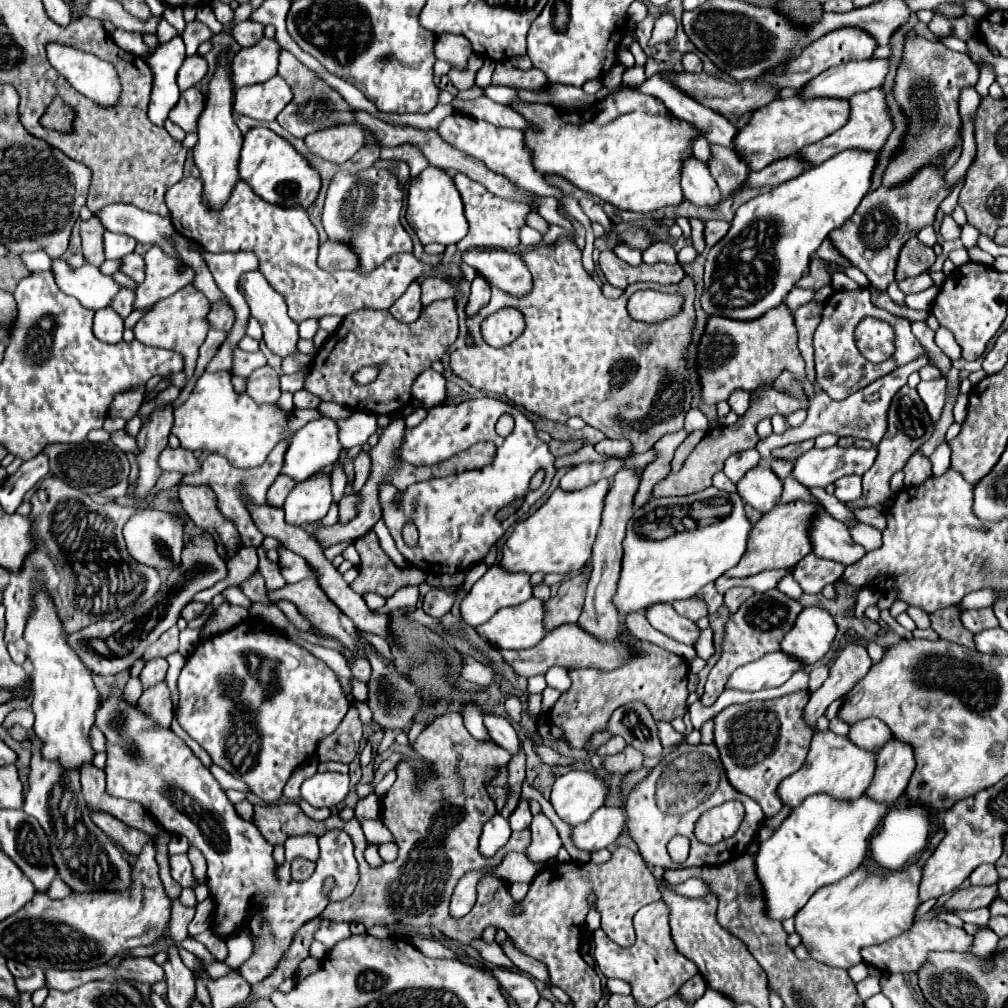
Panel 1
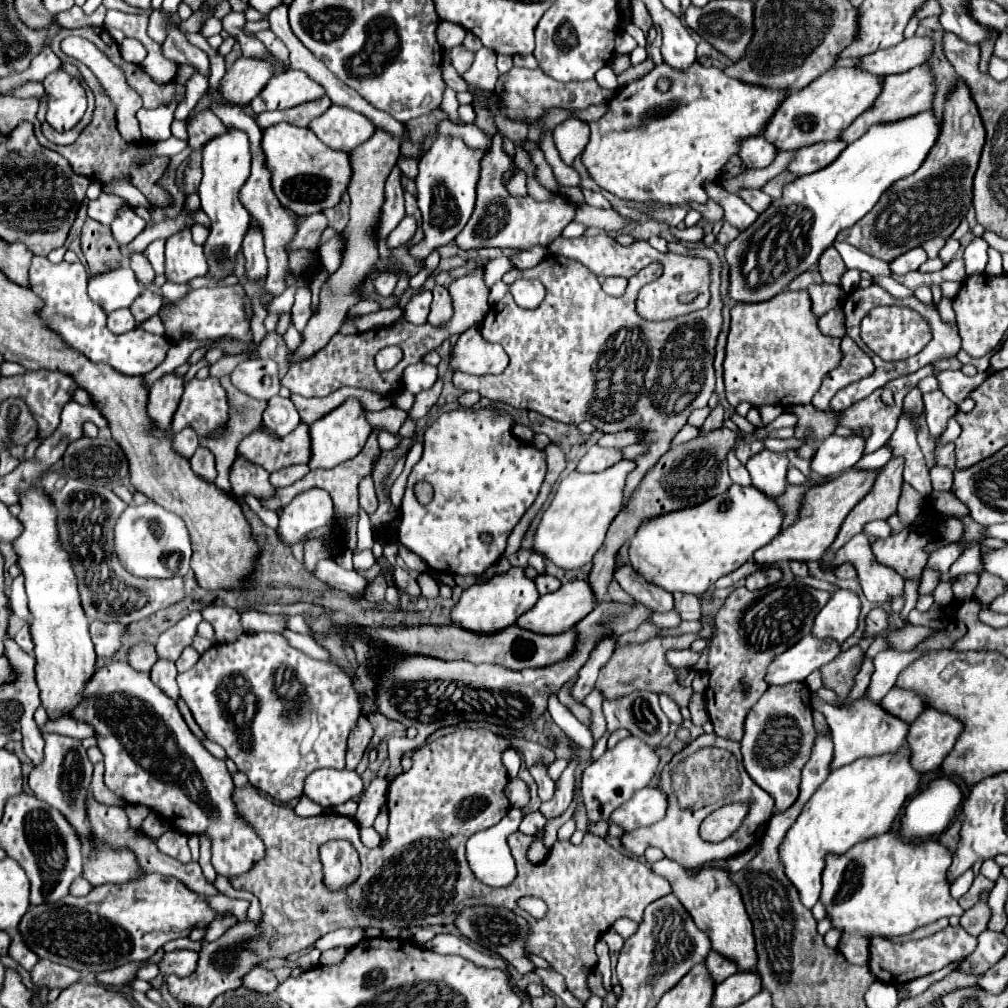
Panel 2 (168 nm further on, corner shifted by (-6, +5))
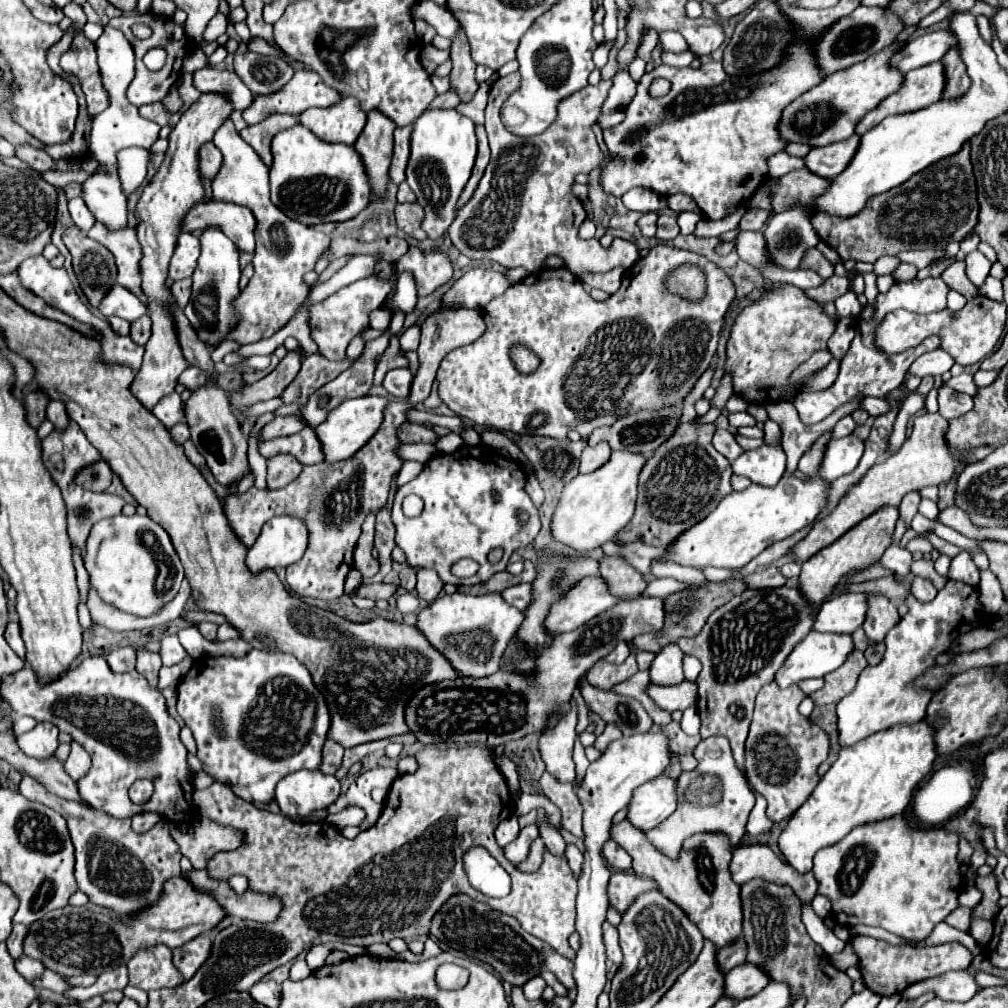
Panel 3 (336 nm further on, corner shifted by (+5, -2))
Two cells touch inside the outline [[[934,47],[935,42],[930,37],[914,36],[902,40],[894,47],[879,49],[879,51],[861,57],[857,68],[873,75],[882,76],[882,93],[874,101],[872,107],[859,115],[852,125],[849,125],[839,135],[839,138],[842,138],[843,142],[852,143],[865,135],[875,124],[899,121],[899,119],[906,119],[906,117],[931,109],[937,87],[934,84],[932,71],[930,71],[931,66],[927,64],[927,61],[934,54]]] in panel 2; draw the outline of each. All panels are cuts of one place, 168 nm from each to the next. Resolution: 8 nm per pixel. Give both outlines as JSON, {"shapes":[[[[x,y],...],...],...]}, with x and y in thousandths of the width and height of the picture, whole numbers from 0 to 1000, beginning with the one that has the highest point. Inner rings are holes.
{"shapes":[[[[903,37],[887,47],[854,57],[850,67],[875,77],[898,72],[911,64],[920,63],[927,54],[927,47],[928,42],[923,37]]],[[[923,63],[911,64],[906,68],[902,68],[902,70],[898,70],[898,72],[880,74],[879,77],[876,77],[875,92],[867,100],[865,106],[860,108],[855,114],[852,114],[845,121],[845,124],[842,124],[832,134],[832,137],[835,137],[836,141],[845,142],[853,138],[855,134],[858,134],[863,129],[863,126],[868,123],[892,120],[892,118],[899,118],[899,116],[924,108],[930,86],[927,83],[927,76],[925,76],[923,66]]]]}

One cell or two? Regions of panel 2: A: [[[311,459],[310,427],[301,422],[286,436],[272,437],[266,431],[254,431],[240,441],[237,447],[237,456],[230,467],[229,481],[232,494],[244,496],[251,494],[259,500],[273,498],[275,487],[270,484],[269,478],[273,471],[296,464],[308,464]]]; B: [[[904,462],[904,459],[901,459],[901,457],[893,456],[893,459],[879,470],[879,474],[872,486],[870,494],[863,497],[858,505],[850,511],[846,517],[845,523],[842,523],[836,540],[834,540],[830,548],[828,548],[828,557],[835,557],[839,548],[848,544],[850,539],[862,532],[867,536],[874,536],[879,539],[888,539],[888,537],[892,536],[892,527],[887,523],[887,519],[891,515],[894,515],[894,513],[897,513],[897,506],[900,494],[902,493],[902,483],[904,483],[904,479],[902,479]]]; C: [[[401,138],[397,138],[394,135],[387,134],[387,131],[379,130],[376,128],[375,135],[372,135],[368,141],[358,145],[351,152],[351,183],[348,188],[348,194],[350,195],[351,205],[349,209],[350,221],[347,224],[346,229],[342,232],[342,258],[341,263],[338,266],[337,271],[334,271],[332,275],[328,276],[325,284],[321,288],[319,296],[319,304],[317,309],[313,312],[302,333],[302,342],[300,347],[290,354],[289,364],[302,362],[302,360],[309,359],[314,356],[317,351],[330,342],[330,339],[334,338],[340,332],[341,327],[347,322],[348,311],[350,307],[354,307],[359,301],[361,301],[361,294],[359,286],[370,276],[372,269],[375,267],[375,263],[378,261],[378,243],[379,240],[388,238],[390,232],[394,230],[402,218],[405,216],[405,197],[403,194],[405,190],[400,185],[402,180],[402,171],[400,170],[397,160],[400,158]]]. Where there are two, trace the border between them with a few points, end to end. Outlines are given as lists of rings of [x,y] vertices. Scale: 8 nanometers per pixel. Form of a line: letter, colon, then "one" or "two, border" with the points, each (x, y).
A: two, border (237, 456), (240, 455), (251, 462), (257, 463), (269, 474)
B: two, border (886, 521), (883, 519), (872, 520), (864, 527), (864, 531)
C: two, border (396, 163), (384, 183), (384, 199), (376, 232), (379, 239)

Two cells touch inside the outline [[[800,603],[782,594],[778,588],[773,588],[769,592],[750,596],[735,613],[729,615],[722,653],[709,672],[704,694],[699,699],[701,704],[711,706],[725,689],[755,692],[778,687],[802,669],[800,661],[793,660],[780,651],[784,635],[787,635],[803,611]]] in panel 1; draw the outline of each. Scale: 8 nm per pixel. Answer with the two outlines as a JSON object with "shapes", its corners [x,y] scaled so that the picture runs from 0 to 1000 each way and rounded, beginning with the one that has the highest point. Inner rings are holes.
{"shapes":[[[[767,583],[763,587],[749,588],[726,610],[723,610],[719,624],[714,654],[703,667],[698,683],[698,688],[694,691],[695,698],[705,700],[710,693],[719,686],[719,679],[728,666],[733,661],[738,661],[742,657],[752,655],[754,652],[765,647],[774,646],[774,637],[782,625],[788,621],[797,601],[794,596],[786,595],[776,589],[772,583]]],[[[776,646],[765,647],[752,655],[733,661],[722,673],[719,684],[749,687],[769,683],[780,678],[795,664],[794,656],[787,655]]]]}

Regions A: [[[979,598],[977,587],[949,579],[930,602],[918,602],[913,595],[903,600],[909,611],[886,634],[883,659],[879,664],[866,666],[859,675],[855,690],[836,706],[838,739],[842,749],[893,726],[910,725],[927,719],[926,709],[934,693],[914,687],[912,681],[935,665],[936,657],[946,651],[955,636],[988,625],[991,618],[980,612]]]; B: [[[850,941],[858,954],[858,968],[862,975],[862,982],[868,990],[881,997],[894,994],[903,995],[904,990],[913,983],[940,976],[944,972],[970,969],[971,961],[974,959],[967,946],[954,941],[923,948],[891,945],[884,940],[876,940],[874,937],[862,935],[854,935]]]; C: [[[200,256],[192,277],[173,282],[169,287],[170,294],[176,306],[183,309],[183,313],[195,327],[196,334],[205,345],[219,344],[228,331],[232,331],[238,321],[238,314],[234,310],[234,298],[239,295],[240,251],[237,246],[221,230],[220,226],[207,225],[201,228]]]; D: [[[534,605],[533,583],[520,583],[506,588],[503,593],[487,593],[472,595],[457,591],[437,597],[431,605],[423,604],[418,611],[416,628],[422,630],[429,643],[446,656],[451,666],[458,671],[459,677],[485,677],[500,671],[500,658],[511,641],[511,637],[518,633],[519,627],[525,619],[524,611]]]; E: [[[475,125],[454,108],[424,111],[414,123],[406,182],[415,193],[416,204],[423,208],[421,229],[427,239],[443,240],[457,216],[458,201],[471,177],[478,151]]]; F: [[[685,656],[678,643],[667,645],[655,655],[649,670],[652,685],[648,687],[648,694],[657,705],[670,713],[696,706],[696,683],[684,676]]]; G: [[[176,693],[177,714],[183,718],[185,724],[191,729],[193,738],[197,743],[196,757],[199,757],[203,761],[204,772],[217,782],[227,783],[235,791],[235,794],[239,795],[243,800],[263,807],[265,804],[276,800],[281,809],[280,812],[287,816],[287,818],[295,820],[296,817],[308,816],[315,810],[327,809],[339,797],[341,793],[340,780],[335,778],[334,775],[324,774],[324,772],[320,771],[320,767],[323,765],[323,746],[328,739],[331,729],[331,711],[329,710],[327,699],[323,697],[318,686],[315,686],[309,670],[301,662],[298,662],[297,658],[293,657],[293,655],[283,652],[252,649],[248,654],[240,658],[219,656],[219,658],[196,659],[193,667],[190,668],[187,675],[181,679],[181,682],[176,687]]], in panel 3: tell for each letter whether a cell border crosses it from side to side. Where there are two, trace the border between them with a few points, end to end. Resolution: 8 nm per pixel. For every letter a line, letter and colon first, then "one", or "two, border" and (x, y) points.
A: one
B: one
C: two, border (190, 278), (191, 292), (183, 309)
D: two, border (502, 593), (502, 597), (510, 605), (514, 605), (523, 612)
E: one
F: two, border (685, 679), (674, 685), (652, 684)
G: two, border (319, 769), (302, 768), (288, 773), (275, 786), (275, 799)

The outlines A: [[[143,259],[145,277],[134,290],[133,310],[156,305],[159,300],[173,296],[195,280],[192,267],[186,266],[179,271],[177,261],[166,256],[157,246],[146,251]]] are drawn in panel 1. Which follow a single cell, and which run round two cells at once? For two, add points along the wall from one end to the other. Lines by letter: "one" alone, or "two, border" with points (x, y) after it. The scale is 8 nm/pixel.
A: one

